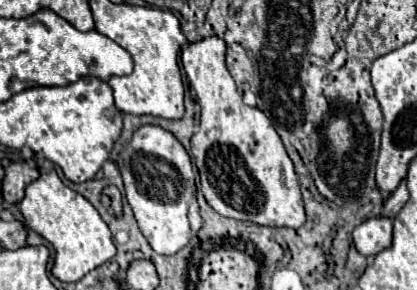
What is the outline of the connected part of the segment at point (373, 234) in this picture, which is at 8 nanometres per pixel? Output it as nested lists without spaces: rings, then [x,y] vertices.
[[[374,217],[358,225],[354,229],[354,245],[364,257],[374,257],[388,249],[392,245],[392,219]]]

